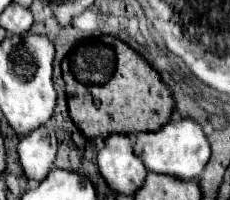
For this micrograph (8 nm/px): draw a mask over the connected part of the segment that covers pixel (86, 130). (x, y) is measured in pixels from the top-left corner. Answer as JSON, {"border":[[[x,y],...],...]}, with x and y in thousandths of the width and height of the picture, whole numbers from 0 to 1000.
{"border":[[[504,195],[504,345],[452,425],[365,425],[304,345],[304,265],[270,305],[270,385],[287,405],[287,495],[313,615],[374,695],[461,695],[487,665],[591,675],[670,655],[739,605],[757,495],[739,445],[696,405],[696,375],[548,215]]]}

